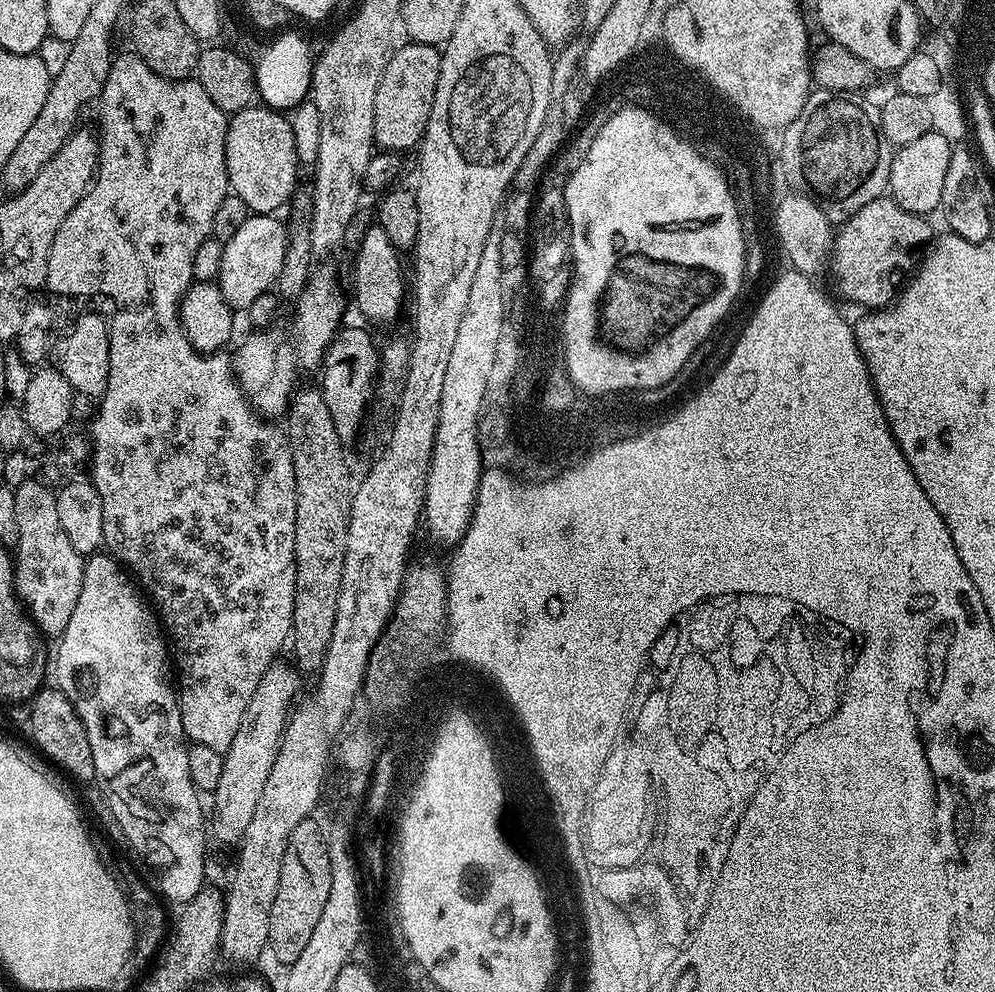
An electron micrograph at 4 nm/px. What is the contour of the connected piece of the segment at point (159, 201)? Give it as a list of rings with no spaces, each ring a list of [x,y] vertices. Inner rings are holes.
[[[128,50],[125,56],[117,55],[115,59],[113,59],[110,70],[108,71],[108,77],[104,83],[104,88],[98,97],[98,105],[99,104],[100,128],[98,127],[98,139],[100,142],[100,159],[98,161],[96,175],[88,191],[84,193],[84,197],[76,203],[76,208],[70,210],[70,214],[66,214],[62,226],[58,226],[58,234],[54,234],[54,242],[48,251],[48,283],[46,288],[47,291],[57,292],[60,296],[72,296],[71,298],[107,298],[119,303],[120,313],[114,319],[112,326],[115,331],[115,336],[110,344],[109,370],[112,372],[111,388],[106,390],[104,395],[99,398],[98,405],[100,405],[100,409],[94,412],[94,415],[91,417],[91,420],[96,424],[96,446],[90,450],[90,465],[92,464],[90,481],[91,484],[96,487],[98,497],[101,499],[102,513],[105,515],[102,518],[102,530],[104,531],[103,547],[135,577],[141,589],[144,589],[146,592],[148,590],[149,593],[147,592],[147,595],[150,597],[151,603],[154,605],[155,611],[162,621],[163,631],[166,633],[167,639],[174,645],[174,668],[175,671],[176,668],[180,671],[180,684],[178,680],[178,703],[185,737],[187,737],[192,744],[210,746],[210,750],[218,750],[223,754],[227,752],[230,742],[234,742],[234,734],[238,734],[238,726],[242,726],[242,714],[246,714],[246,706],[250,706],[250,698],[254,698],[254,690],[258,690],[258,682],[262,682],[262,674],[266,674],[266,670],[270,665],[277,663],[279,656],[276,655],[279,654],[280,647],[282,647],[283,644],[285,647],[285,645],[289,643],[292,635],[294,590],[296,589],[296,559],[294,558],[296,483],[294,482],[292,451],[288,445],[288,437],[285,429],[281,427],[281,425],[279,428],[276,422],[269,422],[260,412],[252,407],[251,401],[244,395],[239,382],[236,380],[236,375],[233,372],[233,357],[229,354],[227,356],[227,351],[199,352],[196,347],[185,338],[184,327],[180,325],[180,303],[194,283],[192,278],[194,253],[198,251],[198,246],[202,246],[202,242],[206,242],[211,237],[212,227],[214,226],[214,214],[217,213],[218,206],[221,206],[223,200],[230,193],[228,171],[226,170],[226,134],[228,133],[229,117],[221,108],[214,106],[214,102],[210,102],[210,94],[206,94],[206,90],[202,90],[202,86],[195,79],[167,80],[165,76],[154,74],[154,70],[150,70],[150,66],[146,66],[146,62],[142,62],[142,58],[136,55],[135,51],[132,50]],[[129,506],[132,508],[132,512],[115,512],[115,510],[126,510]]]

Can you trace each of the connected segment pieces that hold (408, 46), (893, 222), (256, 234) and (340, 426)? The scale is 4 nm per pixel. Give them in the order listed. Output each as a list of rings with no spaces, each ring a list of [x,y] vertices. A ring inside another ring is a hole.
[[[404,42],[388,57],[374,101],[375,143],[381,149],[400,154],[403,148],[415,149],[423,140],[440,73],[440,53],[434,44]]]
[[[887,195],[879,196],[874,202],[866,202],[862,210],[858,210],[849,220],[839,225],[832,241],[830,272],[832,268],[837,290],[846,299],[853,300],[856,304],[865,304],[865,309],[877,310],[888,307],[896,299],[898,289],[905,283],[906,277],[917,267],[922,253],[933,243],[934,235],[932,236],[932,228],[928,222],[923,216],[910,210],[902,210],[902,206],[898,206],[896,201]]]
[[[249,214],[234,236],[223,243],[218,283],[222,298],[234,310],[247,310],[255,298],[269,291],[280,276],[286,258],[288,228],[272,214]]]
[[[341,327],[329,345],[327,355],[323,359],[322,373],[324,377],[318,381],[318,387],[324,393],[326,406],[330,410],[330,418],[334,418],[334,426],[338,430],[341,440],[351,442],[360,432],[360,423],[364,420],[364,407],[372,396],[372,383],[375,382],[380,367],[380,352],[372,345],[372,336],[364,328]]]

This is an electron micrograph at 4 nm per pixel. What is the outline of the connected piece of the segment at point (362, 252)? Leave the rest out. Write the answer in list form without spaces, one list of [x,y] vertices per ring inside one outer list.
[[[369,226],[361,244],[354,249],[356,269],[352,272],[352,292],[356,295],[356,308],[368,320],[376,324],[392,324],[400,316],[406,304],[406,272],[400,269],[401,253],[386,238],[386,230]]]

